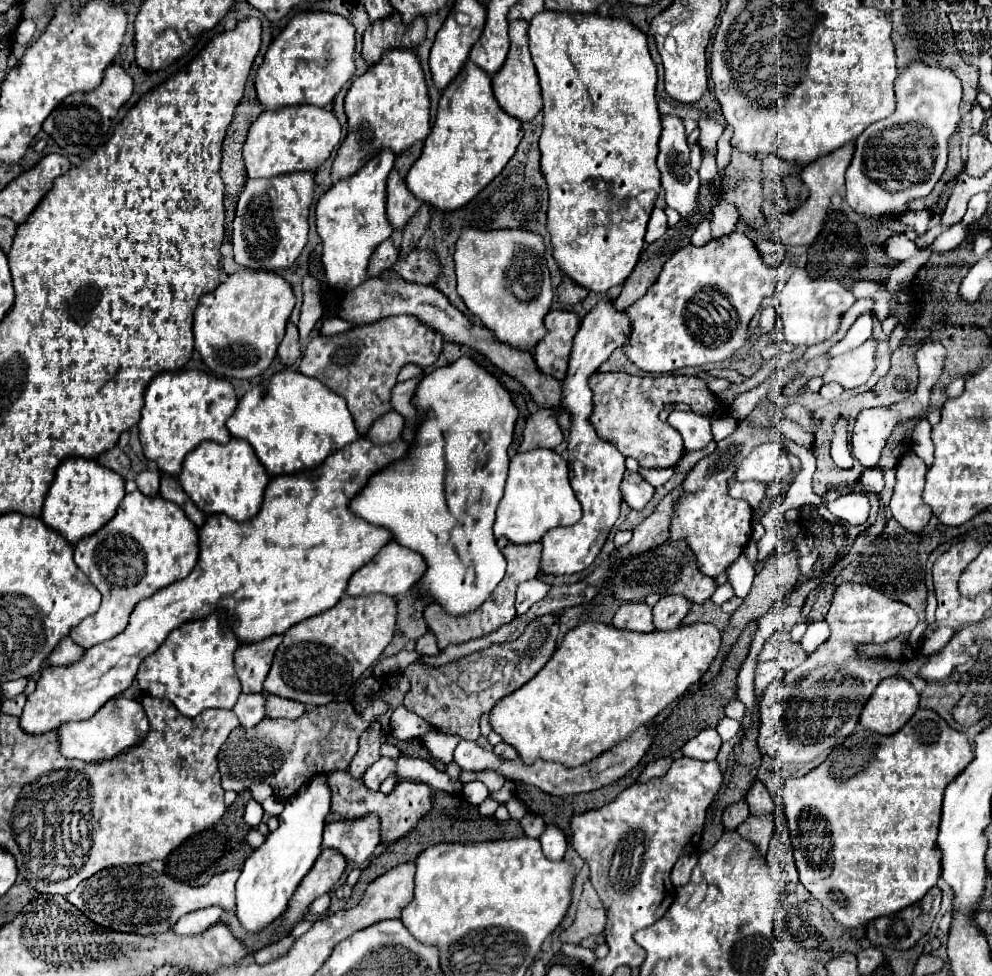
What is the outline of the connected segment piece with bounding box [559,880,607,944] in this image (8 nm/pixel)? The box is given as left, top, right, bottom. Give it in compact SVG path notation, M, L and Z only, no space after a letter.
M587 880L583 884L583 894L577 906L577 914L573 924L561 932L561 942L581 942L583 938L587 938L589 934L601 934L605 928L605 920L607 920L607 910L601 904L597 892L593 890L591 882Z

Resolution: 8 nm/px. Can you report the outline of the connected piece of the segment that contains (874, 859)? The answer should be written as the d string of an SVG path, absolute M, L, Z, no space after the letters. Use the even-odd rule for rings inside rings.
M919 708L913 718L891 736L857 728L815 770L785 780L783 806L799 882L821 882L819 902L839 924L853 928L919 902L941 876L941 854L935 840L945 786L959 776L971 760L973 750L967 736L953 730L935 710Z

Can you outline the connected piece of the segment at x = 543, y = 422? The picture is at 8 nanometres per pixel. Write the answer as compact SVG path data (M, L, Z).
M539 410L527 418L523 430L523 442L517 452L529 452L537 448L555 448L563 440L563 432L549 410Z

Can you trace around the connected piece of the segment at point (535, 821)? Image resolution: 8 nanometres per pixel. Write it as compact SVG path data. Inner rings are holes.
M531 814L531 824L521 824L521 826L529 838L539 838L545 832L545 822L537 814Z

